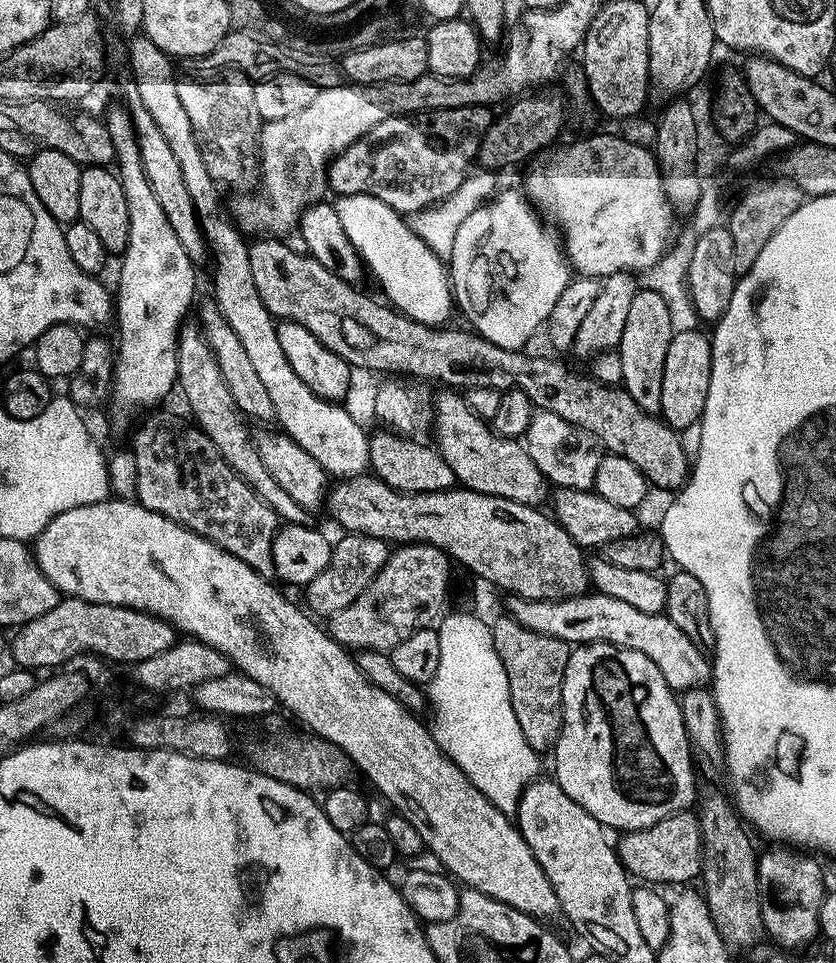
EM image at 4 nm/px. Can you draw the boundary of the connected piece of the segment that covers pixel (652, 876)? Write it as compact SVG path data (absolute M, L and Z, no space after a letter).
M685 810L674 816L667 816L649 828L639 832L625 831L624 841L619 841L618 855L624 867L633 877L641 876L641 881L660 884L684 884L692 880L706 864L704 831L700 828L700 818L695 811Z

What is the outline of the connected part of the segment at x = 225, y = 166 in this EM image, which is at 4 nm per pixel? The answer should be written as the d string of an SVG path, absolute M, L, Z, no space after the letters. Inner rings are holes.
M240 72L226 75L220 84L179 79L178 98L189 115L210 176L223 187L248 192L259 183L259 135L264 121L255 105L254 82Z

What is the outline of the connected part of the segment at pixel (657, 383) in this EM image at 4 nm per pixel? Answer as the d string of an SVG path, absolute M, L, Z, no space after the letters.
M644 288L637 292L631 303L630 316L618 347L622 358L622 386L642 406L642 410L656 414L660 403L666 400L664 371L669 371L668 351L674 348L674 333L671 324L671 306L666 297Z

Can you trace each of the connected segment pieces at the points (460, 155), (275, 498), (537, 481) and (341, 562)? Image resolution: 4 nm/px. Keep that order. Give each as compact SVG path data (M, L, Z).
M484 106L439 108L433 112L386 118L386 122L378 122L374 130L337 154L328 165L328 187L336 196L370 194L401 214L415 214L423 208L433 208L435 204L450 198L473 171L480 155L482 138L494 119L493 113L488 112L491 111Z
M185 322L180 325L180 342L178 346L178 377L179 391L184 391L188 399L188 408L192 411L191 419L218 446L218 450L235 472L247 481L249 486L257 492L265 502L275 509L281 521L290 524L307 524L310 520L309 509L298 506L282 486L274 479L274 474L262 462L256 449L253 429L246 419L244 411L234 400L226 378L222 376L222 366L218 366L218 358L214 358L214 350L210 342L204 337L204 330L196 322Z
M444 390L434 400L434 433L438 451L454 470L457 481L474 492L490 494L498 498L510 498L514 502L543 505L544 495L550 489L548 480L531 460L527 447L519 439L509 438L492 428L485 417L470 407L459 391Z
M345 533L344 537L333 543L331 561L326 570L322 570L321 574L305 585L305 605L309 613L319 619L328 620L350 606L355 598L369 588L370 582L380 573L382 566L388 563L389 555L390 546L387 541L360 533Z

